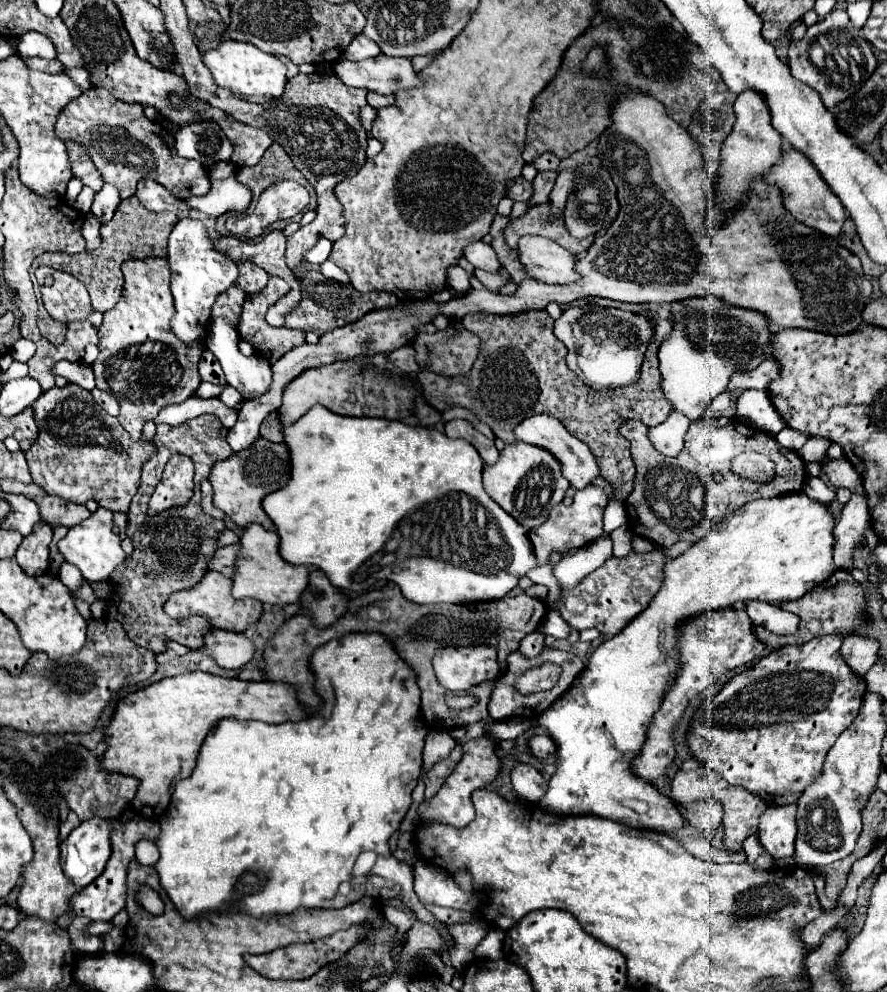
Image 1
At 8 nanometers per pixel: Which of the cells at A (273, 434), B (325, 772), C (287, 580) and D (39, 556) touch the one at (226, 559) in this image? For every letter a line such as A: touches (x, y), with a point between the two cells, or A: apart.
A: apart
B: apart
C: touches (236, 560)
D: apart

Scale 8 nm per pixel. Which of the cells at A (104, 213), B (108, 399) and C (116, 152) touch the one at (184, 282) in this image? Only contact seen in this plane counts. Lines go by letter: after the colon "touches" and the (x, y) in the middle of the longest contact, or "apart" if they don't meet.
A: apart
B: apart
C: apart

